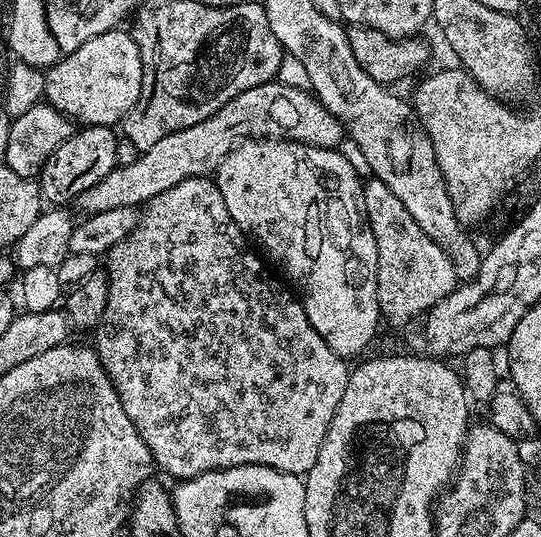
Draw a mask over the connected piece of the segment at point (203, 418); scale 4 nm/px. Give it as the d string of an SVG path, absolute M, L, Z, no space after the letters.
M208 176L192 177L191 179L183 179L183 183L179 183L175 187L171 187L167 191L155 195L151 200L146 201L140 210L137 226L122 241L113 242L103 261L103 272L109 278L107 307L103 311L103 319L97 324L97 328L92 334L92 337L94 336L93 341L91 340L92 348L97 351L99 363L103 363L103 371L107 371L111 383L117 388L117 394L123 403L123 411L127 411L127 419L131 419L131 423L135 423L135 431L139 431L143 443L147 443L149 454L153 456L153 465L156 468L161 468L163 472L177 477L176 479L198 477L216 469L230 469L236 465L266 465L269 469L278 469L284 473L296 473L298 475L309 473L311 467L315 467L315 463L319 459L319 447L327 435L327 427L331 427L331 419L339 407L339 399L343 399L343 391L347 391L351 369L347 364L346 358L335 355L335 351L331 351L331 347L327 347L323 335L319 335L319 331L315 331L315 327L311 327L311 319L307 319L307 311L304 304L299 300L298 294L288 284L285 284L286 286L280 285L265 270L264 263L249 250L248 244L250 245L250 242L247 240L246 234L235 223L235 219L231 219L231 211L227 211L227 203L223 203L223 195L219 195L219 187L216 180L210 179Z

